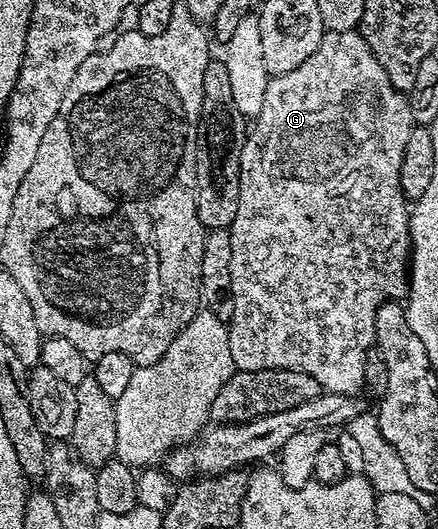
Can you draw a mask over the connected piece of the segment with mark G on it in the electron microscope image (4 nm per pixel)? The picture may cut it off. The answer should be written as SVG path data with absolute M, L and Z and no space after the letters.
M357 31L326 32L319 47L295 71L270 76L263 111L252 122L239 167L239 211L229 226L231 235L231 291L233 319L228 322L229 346L234 370L242 373L264 369L303 371L315 379L326 393L358 392L365 384L363 363L367 351L375 345L375 311L385 301L401 299L409 291L409 267L413 243L409 234L410 202L405 200L399 183L399 167L403 165L403 151L415 128L409 98L387 79L387 71L375 59L371 47Z

